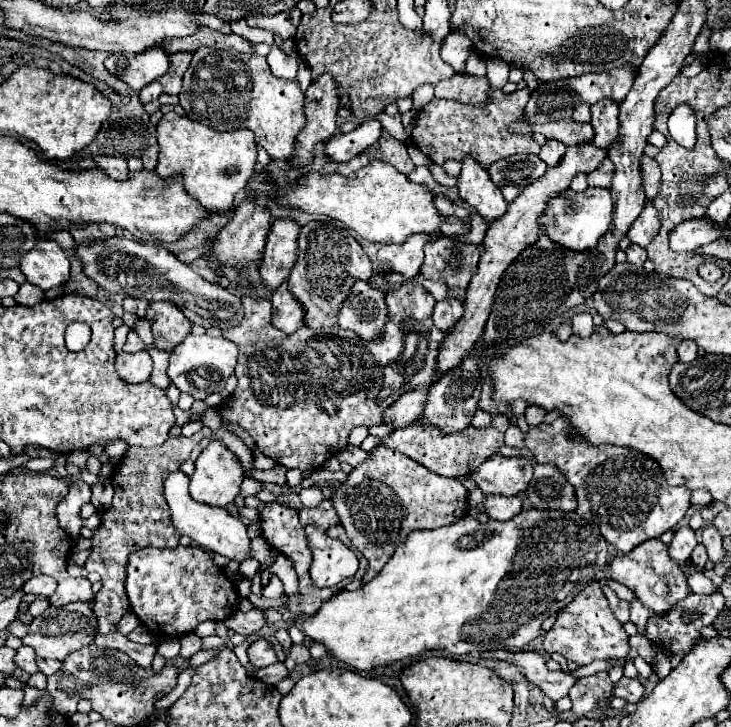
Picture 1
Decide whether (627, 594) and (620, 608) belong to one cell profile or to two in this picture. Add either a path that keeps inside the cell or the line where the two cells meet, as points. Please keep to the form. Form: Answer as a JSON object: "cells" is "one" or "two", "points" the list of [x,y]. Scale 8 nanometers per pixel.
{"cells":"two","points":[[606,585],[610,587],[610,589],[612,589],[612,591],[614,591],[614,593],[616,593],[616,595],[620,599],[629,602]]}

